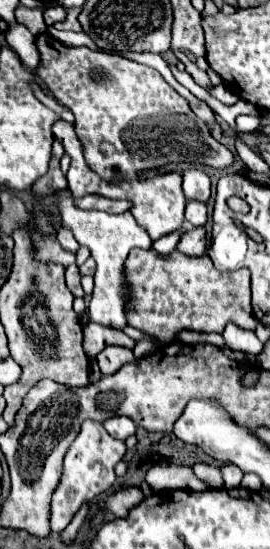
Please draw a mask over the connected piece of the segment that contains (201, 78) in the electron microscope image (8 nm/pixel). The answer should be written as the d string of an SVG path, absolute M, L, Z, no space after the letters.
M179 54L179 60L185 64L185 70L193 76L193 80L195 80L197 84L201 84L201 86L211 86L211 82L209 82L205 70L199 70L199 68L197 68L185 54Z

